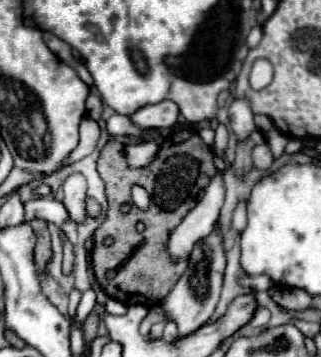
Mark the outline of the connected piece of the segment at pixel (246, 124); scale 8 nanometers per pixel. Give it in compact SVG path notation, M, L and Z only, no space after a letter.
M235 99L229 107L229 119L231 119L231 131L235 133L237 141L245 141L253 131L255 131L255 123L253 123L253 113L251 107L245 99Z

